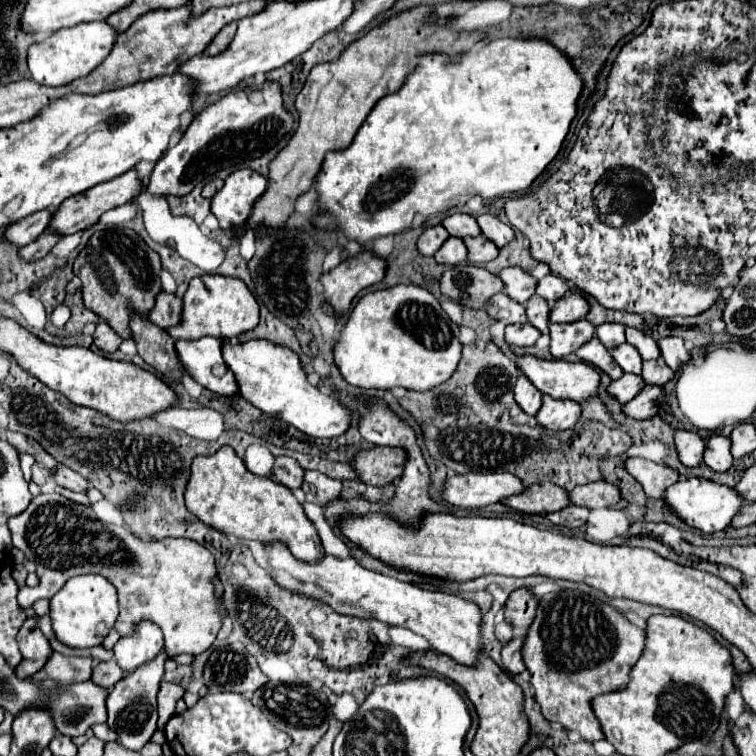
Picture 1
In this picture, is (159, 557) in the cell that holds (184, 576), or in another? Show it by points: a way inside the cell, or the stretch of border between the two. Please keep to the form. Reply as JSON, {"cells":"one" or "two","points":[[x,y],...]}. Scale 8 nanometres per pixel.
{"cells":"one","points":[[171,566]]}

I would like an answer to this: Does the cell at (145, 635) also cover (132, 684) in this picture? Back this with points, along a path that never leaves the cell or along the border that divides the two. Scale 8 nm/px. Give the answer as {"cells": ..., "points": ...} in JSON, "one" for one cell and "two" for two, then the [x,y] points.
{"cells":"two","points":[[125,675],[133,674],[140,666],[143,666],[144,664],[151,662],[151,659],[156,658],[158,654],[161,654],[163,651],[165,651]]}

